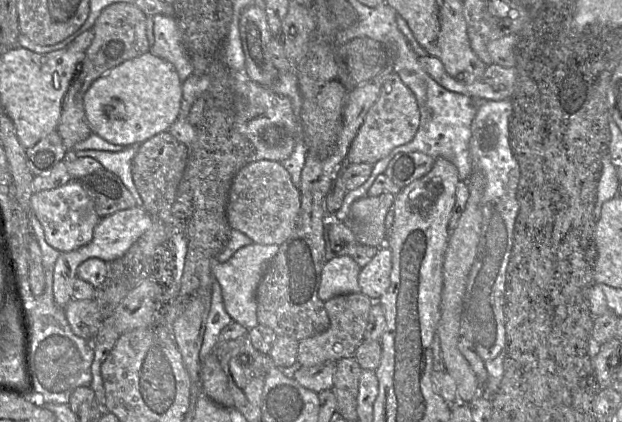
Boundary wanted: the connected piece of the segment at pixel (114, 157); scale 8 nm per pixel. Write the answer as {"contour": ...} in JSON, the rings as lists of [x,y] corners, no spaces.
{"contour":[[[130,147],[117,152],[102,150],[80,150],[68,152],[68,157],[91,157],[97,160],[104,169],[117,175],[134,197],[137,206],[142,207],[142,199],[132,176],[132,161],[138,147]]]}

